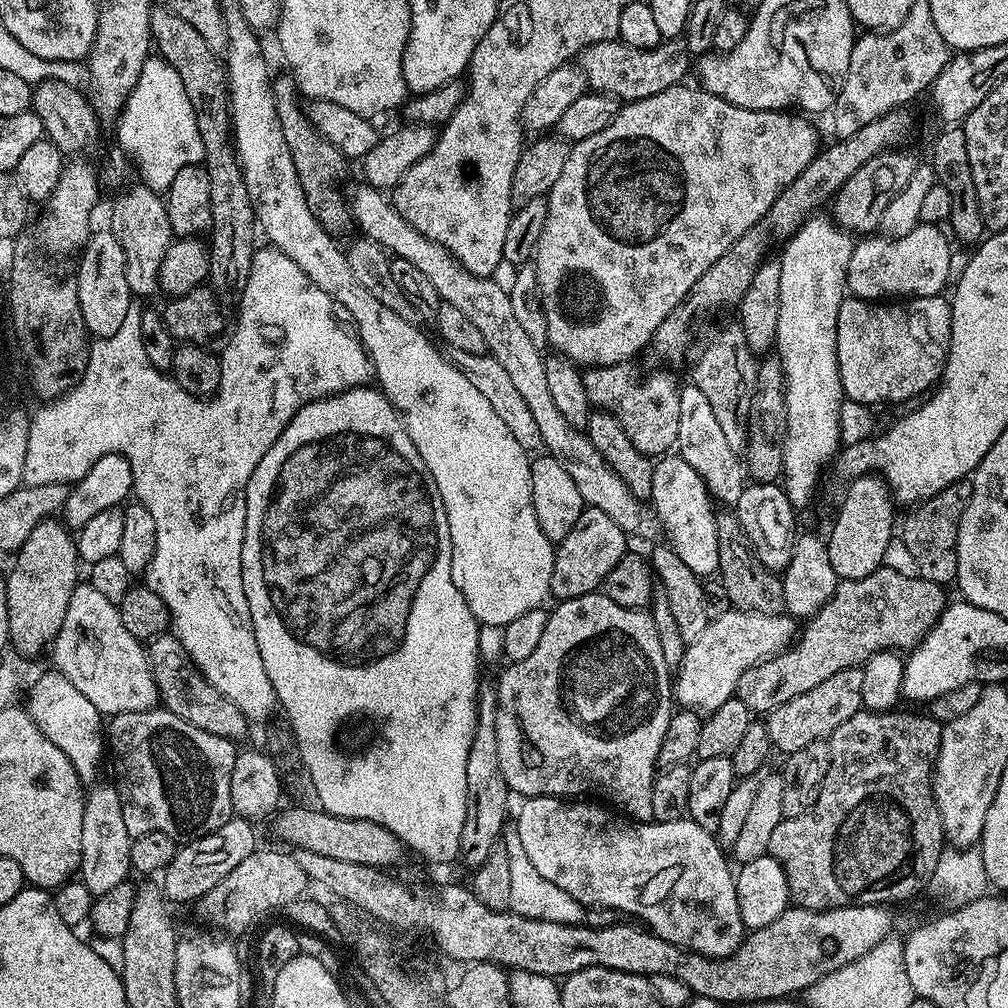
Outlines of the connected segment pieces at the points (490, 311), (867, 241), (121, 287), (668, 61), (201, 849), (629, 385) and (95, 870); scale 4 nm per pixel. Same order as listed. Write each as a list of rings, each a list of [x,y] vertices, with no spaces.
[[[367,182],[359,183],[346,192],[348,210],[352,214],[355,227],[360,227],[359,235],[365,240],[378,242],[378,246],[382,246],[393,257],[414,262],[414,266],[418,266],[418,270],[422,270],[422,274],[426,274],[426,278],[434,282],[441,301],[462,310],[462,314],[466,314],[466,318],[470,318],[470,322],[478,326],[488,352],[498,362],[502,362],[502,370],[510,374],[518,394],[522,394],[526,406],[530,406],[534,422],[538,425],[541,445],[546,449],[547,455],[562,462],[563,468],[574,481],[574,486],[578,486],[578,494],[582,494],[585,505],[602,510],[602,514],[614,518],[614,522],[618,522],[618,526],[629,538],[637,536],[640,540],[661,539],[662,529],[655,511],[645,501],[630,494],[630,486],[626,486],[626,482],[622,482],[622,478],[614,474],[602,454],[598,454],[587,433],[570,426],[570,422],[566,422],[566,418],[558,410],[554,397],[550,395],[550,385],[546,382],[545,353],[536,348],[530,342],[529,335],[522,330],[513,313],[509,291],[496,284],[495,279],[470,274],[470,270],[463,268],[438,242],[414,230],[414,226],[410,226],[406,218],[398,214],[396,205],[381,189],[372,188]]]
[[[920,223],[910,234],[889,236],[887,234],[868,234],[857,239],[852,245],[850,266],[846,288],[851,295],[859,300],[869,302],[884,302],[889,298],[915,298],[918,296],[938,296],[949,287],[950,258],[954,251],[953,245],[948,245],[949,237],[940,233],[941,229],[934,224]]]
[[[110,230],[93,231],[88,237],[88,243],[79,253],[78,259],[80,259],[80,269],[77,270],[76,276],[74,275],[74,283],[78,294],[78,306],[82,308],[82,322],[86,326],[89,337],[99,338],[118,334],[118,326],[122,326],[122,322],[126,322],[126,314],[134,306],[134,297],[126,282],[126,260],[118,238]]]
[[[681,39],[661,41],[658,47],[644,51],[628,47],[619,40],[594,43],[583,49],[578,66],[584,74],[585,83],[597,92],[606,93],[622,102],[653,97],[681,83],[692,62],[689,50]]]
[[[229,818],[218,830],[205,836],[197,836],[187,842],[181,843],[176,849],[174,858],[162,873],[162,891],[173,905],[188,904],[201,900],[238,862],[250,858],[252,852],[257,851],[256,832],[253,821],[243,818]]]
[[[627,363],[611,364],[605,368],[589,367],[583,373],[586,386],[586,398],[593,409],[609,412],[618,422],[622,422],[622,430],[630,437],[630,442],[642,450],[642,454],[653,458],[663,457],[671,453],[677,447],[679,424],[679,398],[681,389],[672,376],[652,376],[649,380],[643,380],[636,376],[636,372]]]
[[[99,784],[89,787],[86,792],[82,810],[82,862],[78,873],[93,897],[106,894],[108,890],[114,890],[114,886],[125,883],[129,879],[128,872],[133,871],[130,846],[134,837],[128,833],[126,822],[122,819],[122,802],[117,785]]]

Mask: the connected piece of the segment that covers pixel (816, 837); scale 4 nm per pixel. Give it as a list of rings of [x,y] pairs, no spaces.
[[[861,710],[854,714],[854,718],[846,718],[838,730],[834,730],[828,737],[828,749],[830,750],[830,770],[826,770],[826,778],[822,782],[822,790],[818,794],[818,802],[806,814],[790,816],[774,829],[774,835],[770,838],[768,855],[773,856],[782,866],[788,879],[788,894],[791,903],[797,908],[809,908],[810,910],[830,910],[831,908],[845,908],[851,904],[882,904],[895,905],[895,900],[908,900],[915,892],[920,892],[928,884],[929,892],[938,898],[943,907],[954,909],[972,901],[980,900],[987,895],[990,885],[986,874],[985,863],[979,849],[959,849],[952,845],[946,846],[944,839],[944,827],[942,818],[938,814],[936,799],[932,793],[932,773],[936,770],[936,759],[942,742],[942,725],[930,714],[919,716],[916,712],[870,712]]]

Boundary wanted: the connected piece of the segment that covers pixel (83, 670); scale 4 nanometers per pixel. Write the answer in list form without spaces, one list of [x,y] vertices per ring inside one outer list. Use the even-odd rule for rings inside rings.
[[[91,582],[77,583],[74,594],[70,594],[70,606],[66,606],[62,630],[52,639],[51,652],[51,667],[72,682],[105,717],[149,712],[160,704],[145,645],[122,626],[119,607],[94,590]]]

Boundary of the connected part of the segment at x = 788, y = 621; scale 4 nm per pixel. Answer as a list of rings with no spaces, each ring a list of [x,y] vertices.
[[[737,608],[709,620],[706,630],[698,634],[684,649],[684,657],[674,672],[674,700],[684,708],[697,708],[700,714],[712,712],[722,702],[733,699],[738,678],[746,670],[771,660],[795,641],[798,624],[787,614],[771,616],[743,612]]]

